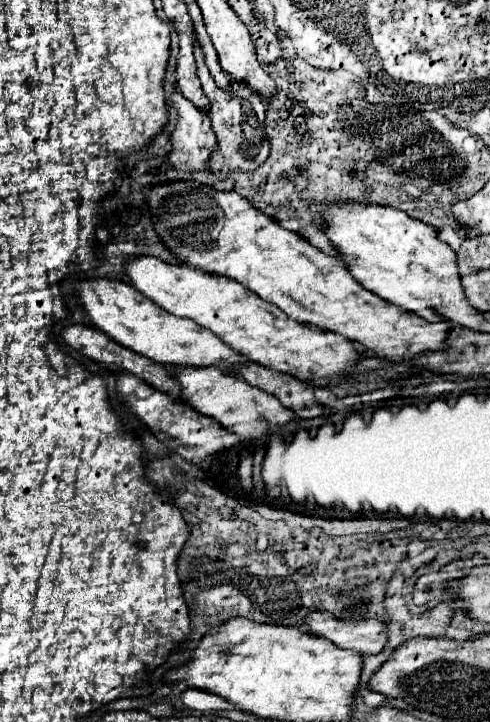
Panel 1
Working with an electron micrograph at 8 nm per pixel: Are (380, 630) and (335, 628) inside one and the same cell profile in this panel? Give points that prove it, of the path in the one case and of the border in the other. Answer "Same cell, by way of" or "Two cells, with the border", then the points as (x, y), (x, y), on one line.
Same cell, by way of (358, 630)

